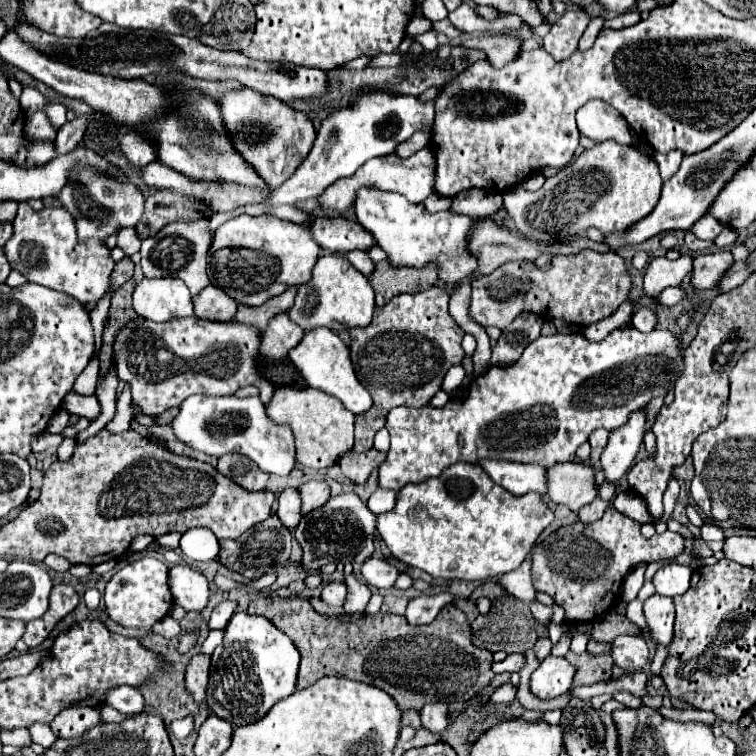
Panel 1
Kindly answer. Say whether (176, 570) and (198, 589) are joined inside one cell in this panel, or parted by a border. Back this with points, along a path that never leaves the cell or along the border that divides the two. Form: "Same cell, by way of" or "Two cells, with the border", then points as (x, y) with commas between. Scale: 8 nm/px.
Same cell, by way of (186, 582)

